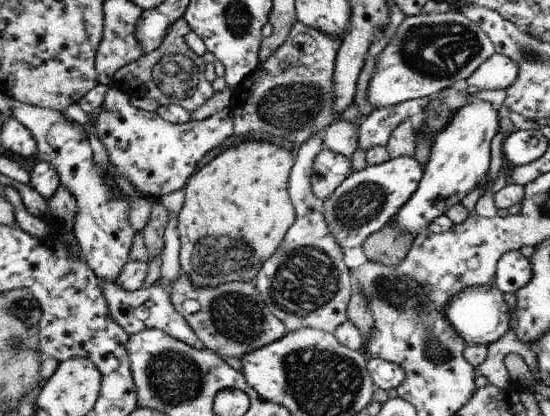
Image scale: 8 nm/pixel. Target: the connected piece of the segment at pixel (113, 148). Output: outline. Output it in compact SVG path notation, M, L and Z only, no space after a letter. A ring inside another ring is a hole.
M109 87L101 112L95 120L95 128L97 130L97 138L104 146L112 167L115 167L115 173L128 180L137 191L141 193L141 197L147 196L160 199L167 194L184 189L189 178L195 174L197 166L203 162L205 155L221 146L227 138L233 135L233 118L228 108L217 114L213 114L210 118L203 121L191 120L186 124L172 124L163 120L159 114L146 113L131 105L130 97L114 87Z

